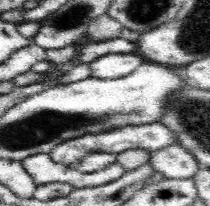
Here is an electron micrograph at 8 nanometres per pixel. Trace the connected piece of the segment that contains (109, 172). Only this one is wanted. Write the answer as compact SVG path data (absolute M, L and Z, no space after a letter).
M36 153L24 157L21 164L37 185L61 182L68 183L74 189L107 185L117 181L126 172L125 168L115 161L95 173L81 173L72 166L55 163L49 153Z

